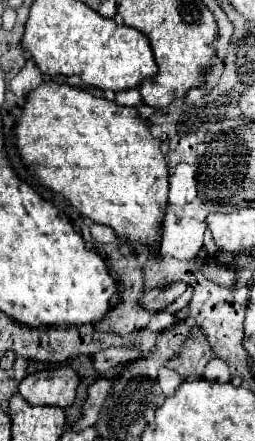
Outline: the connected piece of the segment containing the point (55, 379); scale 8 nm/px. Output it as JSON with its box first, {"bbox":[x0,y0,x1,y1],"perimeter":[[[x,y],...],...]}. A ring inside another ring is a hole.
{"bbox":[20,365,78,407],"perimeter":[[[62,365],[56,369],[26,375],[20,383],[20,395],[32,405],[70,407],[74,403],[78,383],[78,373]]]}

